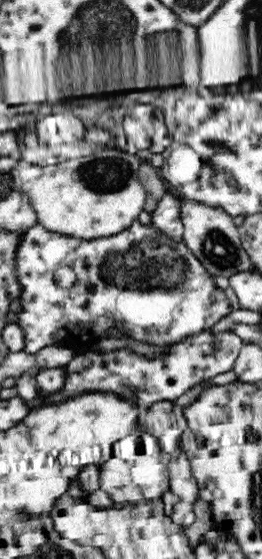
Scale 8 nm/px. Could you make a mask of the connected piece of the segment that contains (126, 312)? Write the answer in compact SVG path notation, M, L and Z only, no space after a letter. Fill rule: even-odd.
M138 219L122 232L104 238L76 238L48 230L38 224L26 229L17 254L18 281L22 285L18 322L26 333L26 348L38 353L48 346L65 346L74 355L91 346L96 340L110 338L110 330L122 332L124 338L132 338L144 344L172 346L186 338L197 337L211 330L218 322L234 314L234 308L226 297L226 291L216 286L215 278L206 270L201 259L190 251L184 239L179 245L169 234ZM68 266L77 275L76 284L60 286L62 268Z

